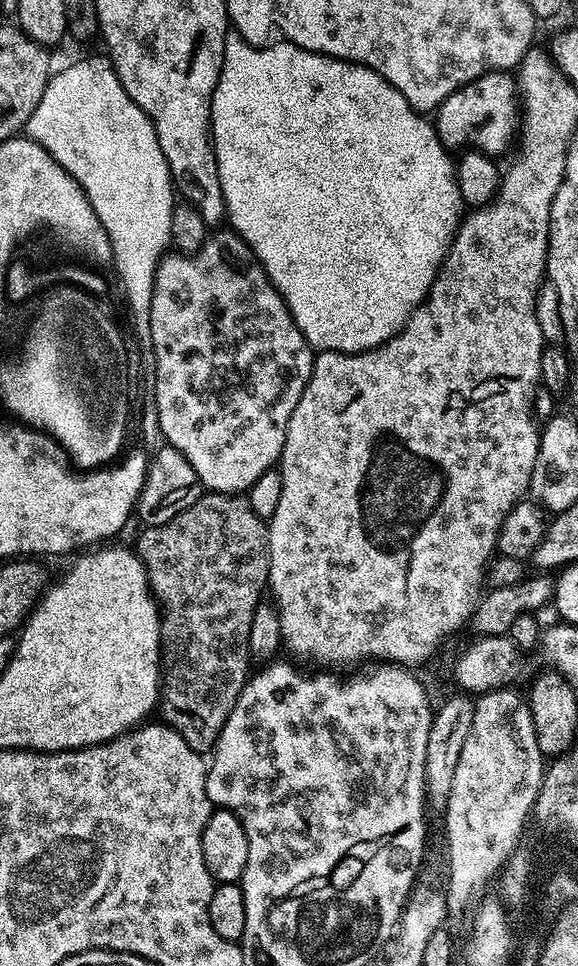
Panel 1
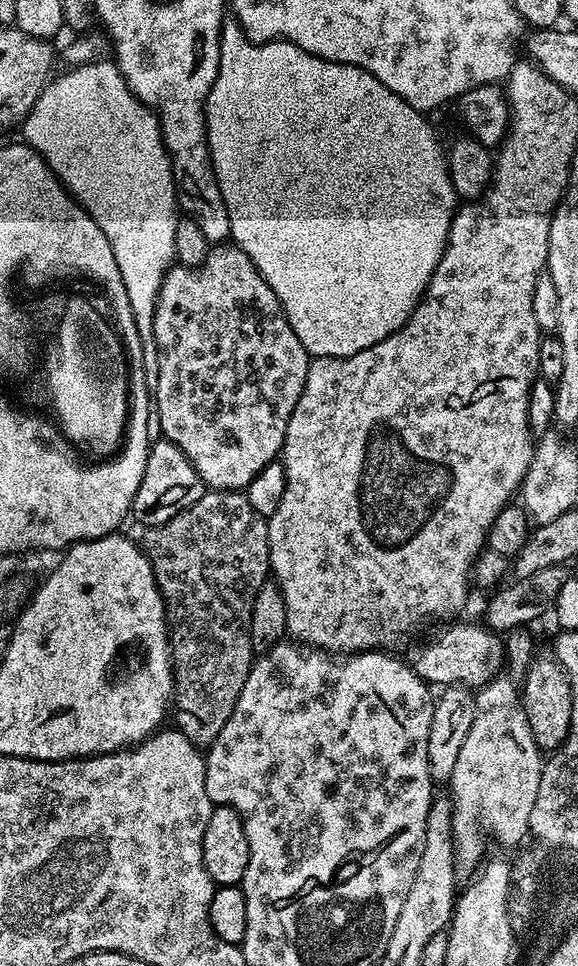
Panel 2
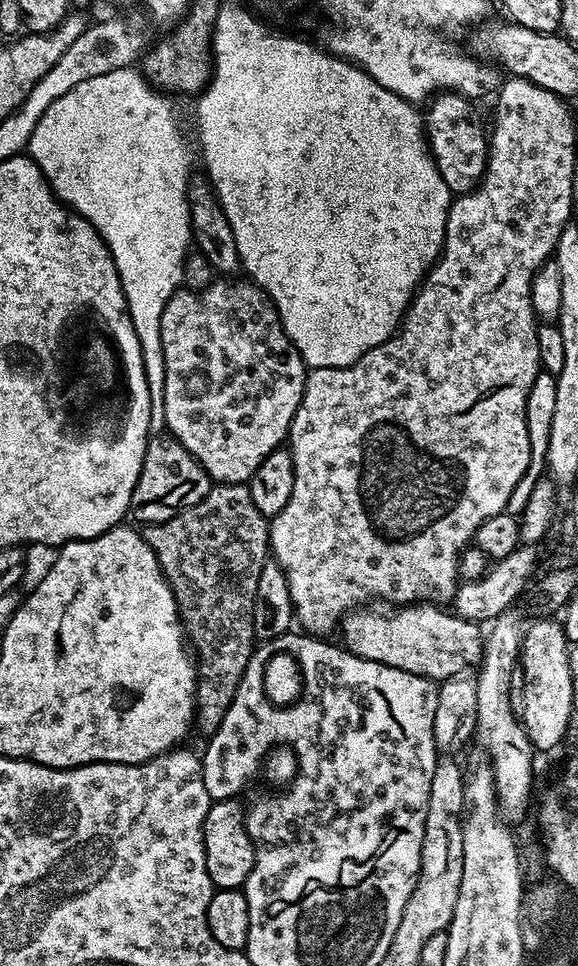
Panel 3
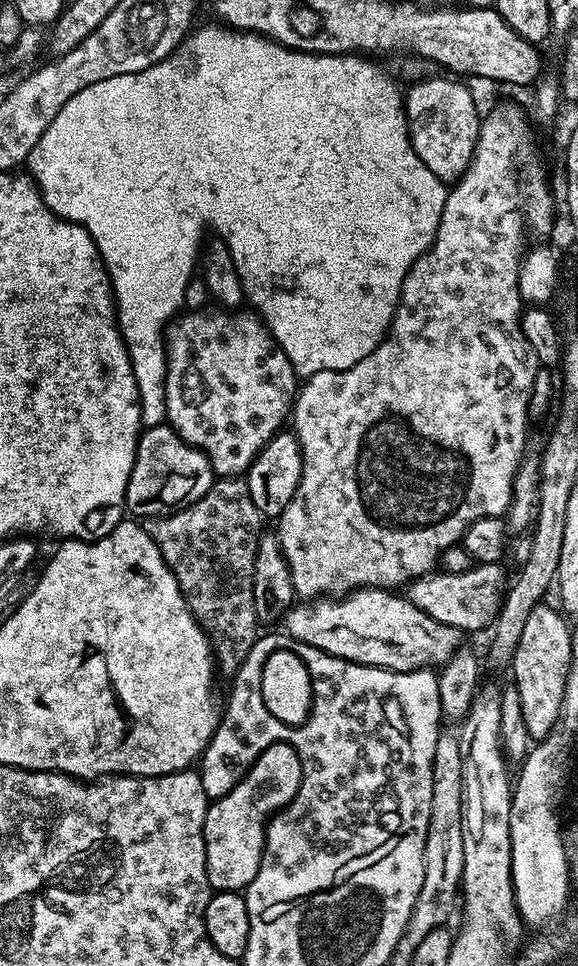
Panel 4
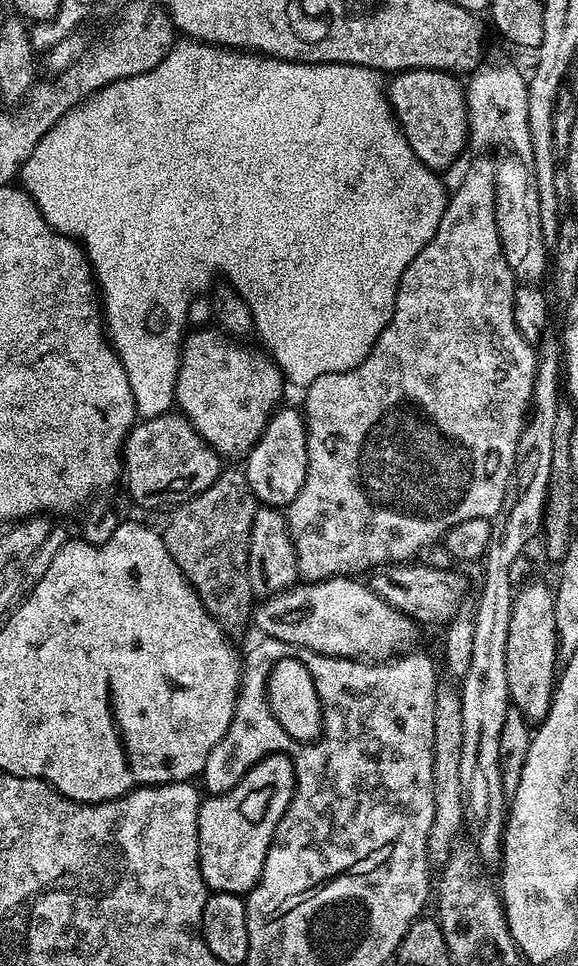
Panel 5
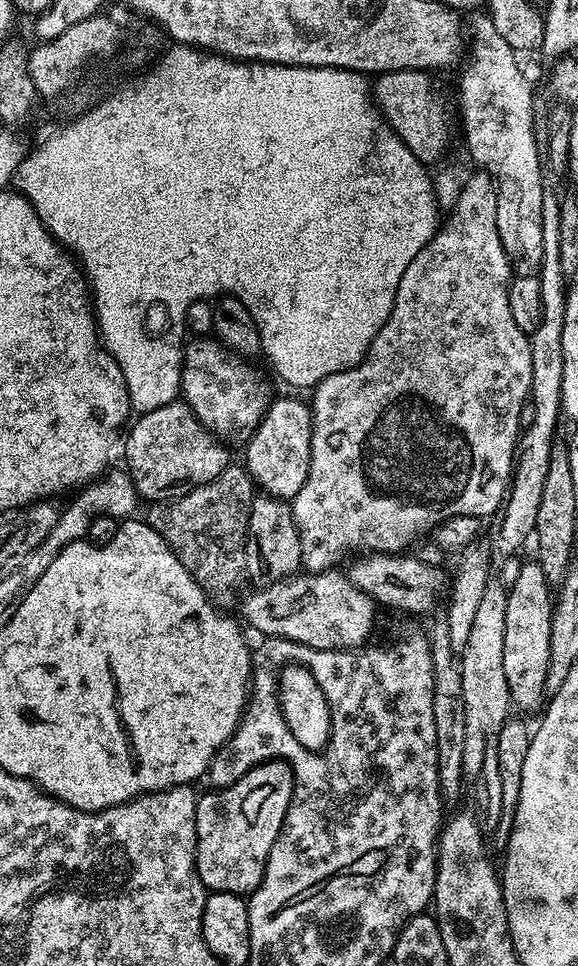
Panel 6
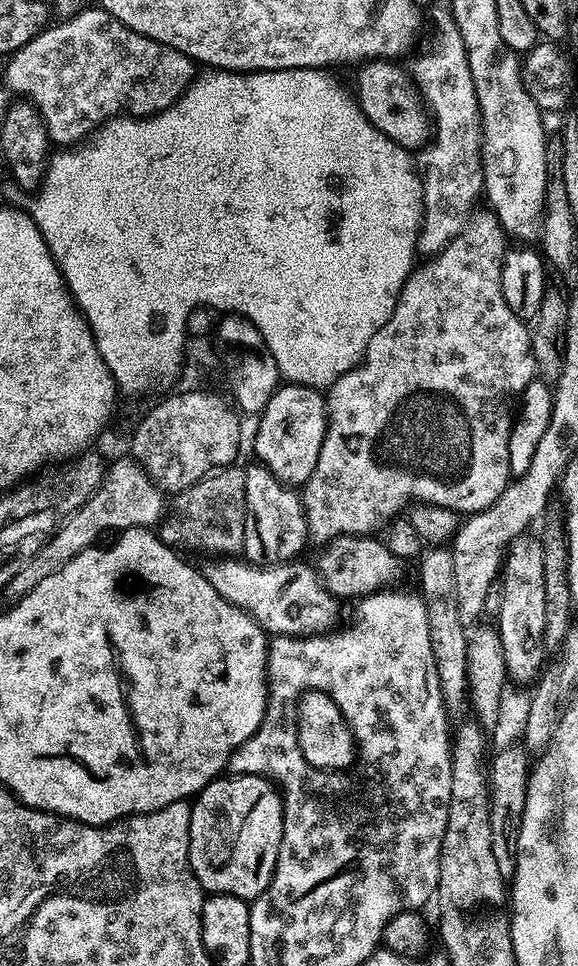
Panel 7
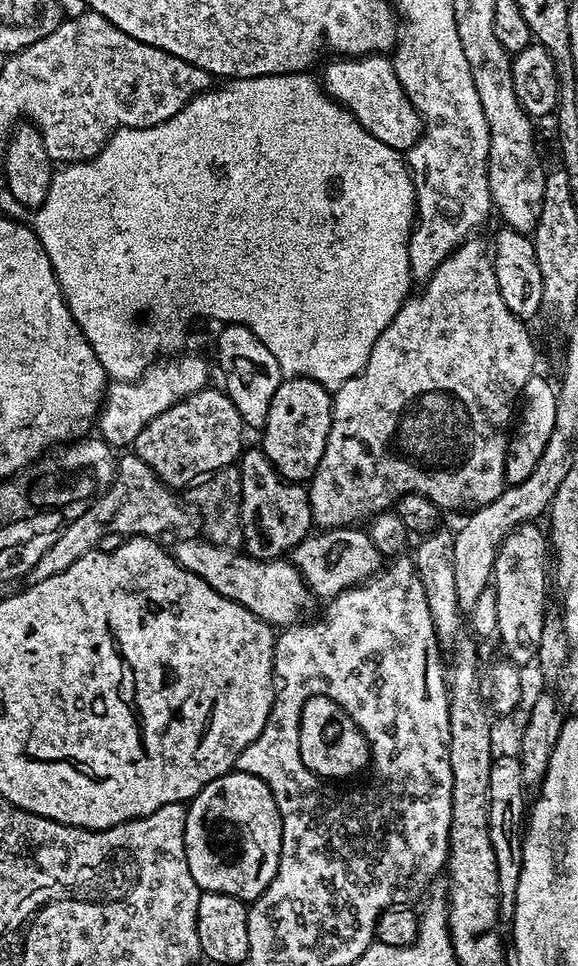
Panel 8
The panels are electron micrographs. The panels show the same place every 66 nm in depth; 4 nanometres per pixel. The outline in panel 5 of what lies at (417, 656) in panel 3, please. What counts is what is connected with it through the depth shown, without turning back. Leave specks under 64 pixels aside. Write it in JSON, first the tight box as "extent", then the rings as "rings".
{"extent":[254,576,417,658],"rings":[[[332,576],[328,580],[297,582],[284,592],[261,599],[254,608],[254,624],[261,628],[265,637],[281,640],[294,646],[314,650],[323,656],[347,656],[349,658],[395,658],[409,651],[417,625],[403,616],[394,606],[374,594],[367,583],[351,576]]]}

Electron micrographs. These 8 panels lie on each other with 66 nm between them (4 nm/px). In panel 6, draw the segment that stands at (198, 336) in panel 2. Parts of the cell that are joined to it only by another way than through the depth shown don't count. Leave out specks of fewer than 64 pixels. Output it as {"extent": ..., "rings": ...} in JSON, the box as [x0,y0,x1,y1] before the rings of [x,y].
{"extent":[180,338,268,441],"rings":[[[200,338],[192,343],[196,344],[189,348],[187,345],[182,352],[180,390],[184,403],[189,404],[197,418],[217,436],[243,441],[256,431],[268,410],[267,386],[260,381],[259,374],[246,365],[249,363],[215,339]]]}

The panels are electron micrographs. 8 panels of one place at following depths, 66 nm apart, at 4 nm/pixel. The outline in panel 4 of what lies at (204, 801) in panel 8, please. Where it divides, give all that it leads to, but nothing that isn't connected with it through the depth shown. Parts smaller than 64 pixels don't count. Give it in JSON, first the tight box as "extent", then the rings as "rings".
{"extent":[204,744,304,892],"rings":[[[275,744],[270,746],[258,757],[251,768],[244,773],[243,780],[225,796],[217,796],[209,803],[206,822],[204,823],[204,845],[206,846],[206,874],[213,889],[218,892],[240,892],[247,889],[250,882],[254,882],[254,874],[258,874],[258,866],[262,862],[264,853],[264,829],[273,815],[285,808],[298,794],[298,786],[304,777],[304,763],[294,746],[289,744]]]}

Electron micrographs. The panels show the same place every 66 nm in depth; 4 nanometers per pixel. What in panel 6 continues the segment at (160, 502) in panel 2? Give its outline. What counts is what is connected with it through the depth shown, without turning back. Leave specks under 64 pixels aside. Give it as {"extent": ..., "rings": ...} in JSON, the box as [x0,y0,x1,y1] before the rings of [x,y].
{"extent":[124,398,229,502],"rings":[[[178,398],[166,406],[158,406],[158,410],[150,410],[137,415],[135,419],[136,425],[133,426],[132,433],[129,434],[128,441],[124,444],[124,456],[128,459],[126,471],[134,482],[136,492],[145,501],[171,502],[177,500],[179,496],[190,494],[190,490],[218,478],[222,470],[229,468],[227,448],[229,445],[203,424],[183,399]]]}

